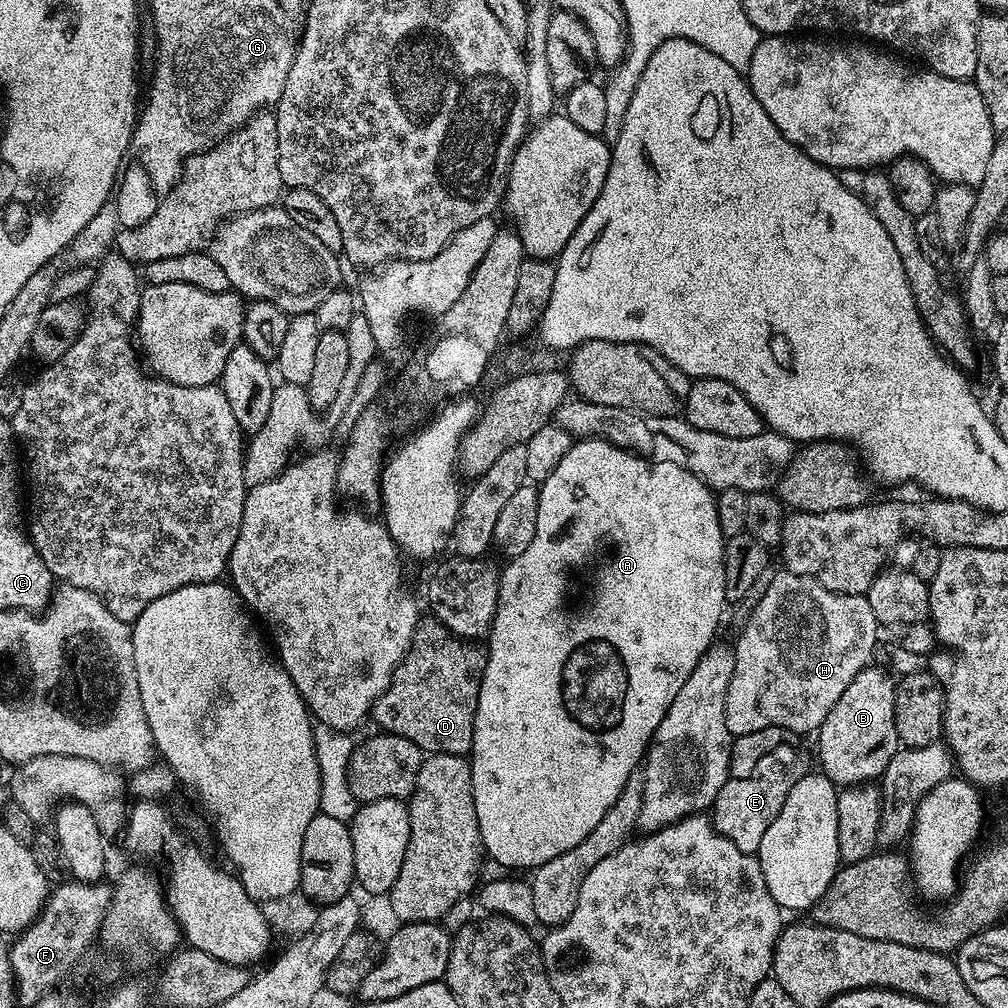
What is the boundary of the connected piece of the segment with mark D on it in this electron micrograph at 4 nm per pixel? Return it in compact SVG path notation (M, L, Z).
M436 622L433 625L433 628L421 627L417 631L414 637L414 650L409 651L406 662L398 665L394 670L392 684L372 703L370 716L371 719L376 719L377 729L393 732L395 736L402 738L410 738L410 742L414 742L425 753L445 752L446 754L467 757L472 751L478 694L482 686L484 671L488 665L488 657L483 647L468 646L468 649L464 649L465 645L460 643L461 645L456 644L452 648L452 668L432 668L431 662L428 660L424 660L420 664L420 656L426 655L428 648L444 648L450 639L450 633L443 624Z

